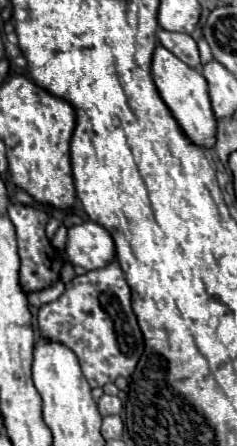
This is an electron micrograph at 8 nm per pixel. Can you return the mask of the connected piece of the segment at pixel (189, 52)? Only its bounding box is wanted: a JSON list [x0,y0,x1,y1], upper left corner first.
[157,29,201,69]

